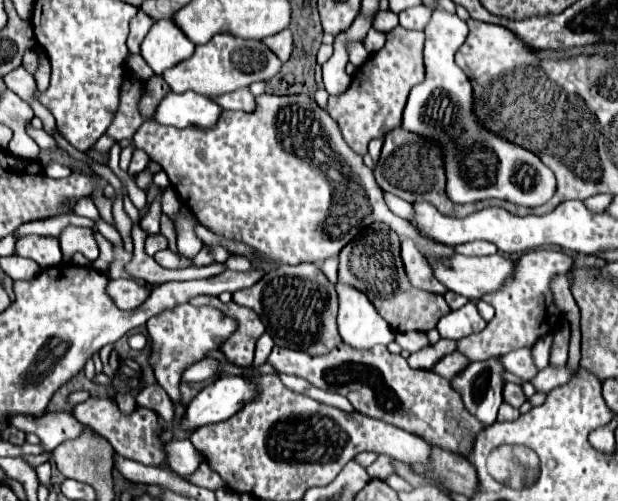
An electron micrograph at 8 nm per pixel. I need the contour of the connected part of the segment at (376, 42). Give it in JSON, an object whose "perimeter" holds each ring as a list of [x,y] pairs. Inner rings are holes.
{"perimeter":[[[371,28],[371,30],[367,32],[363,44],[365,44],[365,50],[367,50],[369,54],[375,54],[375,52],[379,52],[379,50],[385,46],[385,42],[387,42],[387,34]]]}

